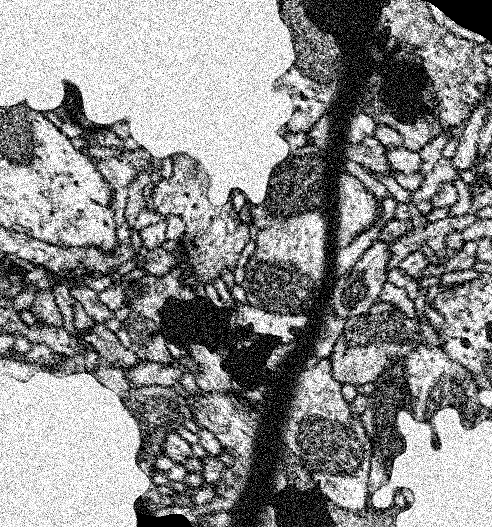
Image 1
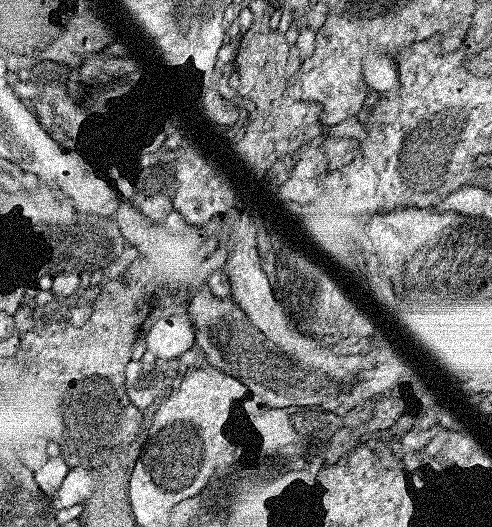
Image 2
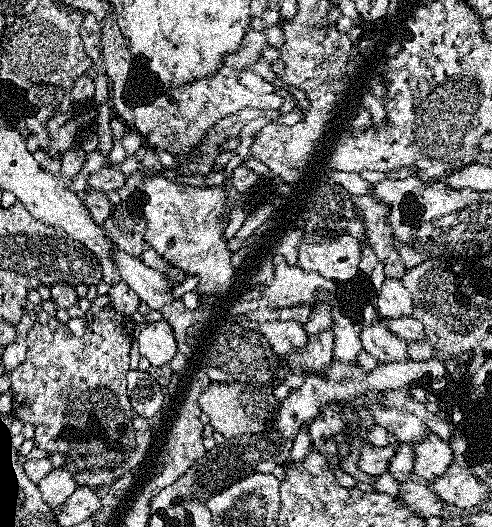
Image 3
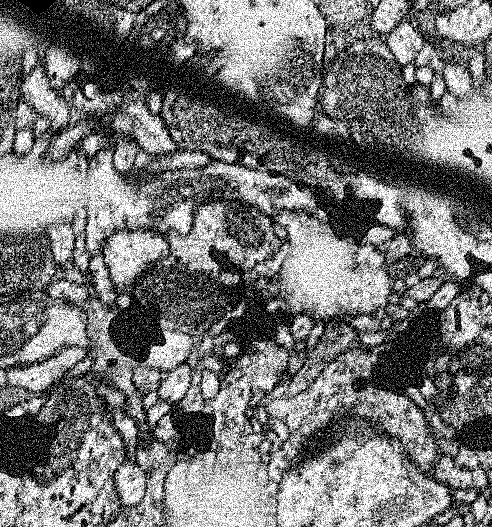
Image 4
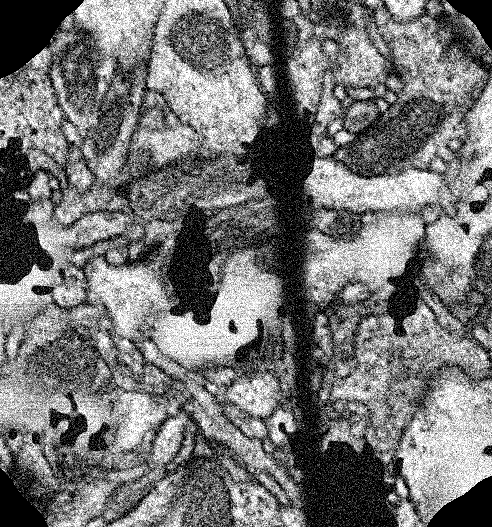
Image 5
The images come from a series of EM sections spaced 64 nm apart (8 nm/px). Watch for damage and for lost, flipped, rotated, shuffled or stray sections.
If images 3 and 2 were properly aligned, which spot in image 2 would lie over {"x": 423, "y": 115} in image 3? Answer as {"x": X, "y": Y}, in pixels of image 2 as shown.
{"x": 410, "y": 142}

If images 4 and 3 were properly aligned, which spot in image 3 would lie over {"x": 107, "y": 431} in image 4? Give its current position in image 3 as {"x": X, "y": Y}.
{"x": 400, "y": 93}

